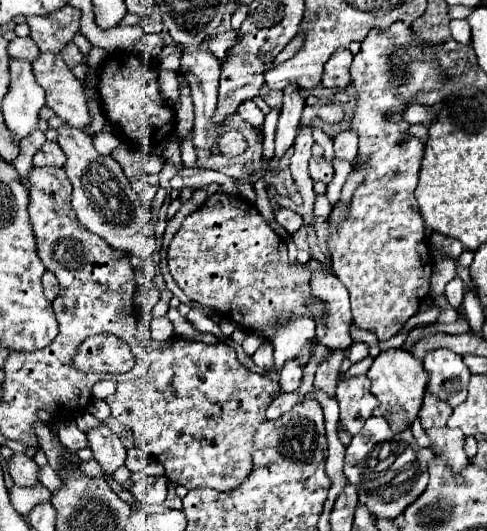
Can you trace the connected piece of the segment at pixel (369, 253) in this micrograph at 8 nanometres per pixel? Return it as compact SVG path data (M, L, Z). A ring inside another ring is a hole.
M396 22L388 30L370 30L362 40L360 52L350 66L350 84L356 90L356 104L350 116L350 130L360 138L356 170L364 174L364 182L354 190L348 202L346 218L338 226L328 224L328 250L332 258L334 276L348 288L352 302L352 320L358 328L370 330L378 340L390 340L400 332L402 324L418 312L418 304L428 296L428 284L432 274L432 254L426 240L426 228L416 206L414 188L418 184L418 172L424 152L424 142L416 136L408 136L410 124L404 120L404 110L412 100L424 92L444 88L450 76L444 74L434 48L418 40L412 26Z

